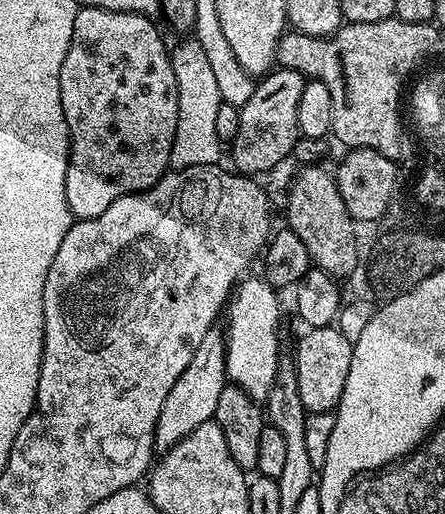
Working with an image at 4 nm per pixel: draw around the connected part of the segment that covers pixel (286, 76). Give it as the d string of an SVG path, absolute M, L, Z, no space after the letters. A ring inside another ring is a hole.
M274 68L254 84L251 99L240 106L239 131L231 143L232 168L241 175L269 173L299 142L299 98L303 96L306 78L294 69Z

